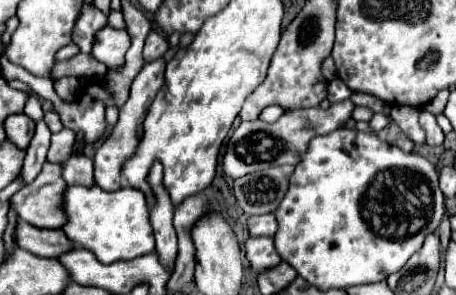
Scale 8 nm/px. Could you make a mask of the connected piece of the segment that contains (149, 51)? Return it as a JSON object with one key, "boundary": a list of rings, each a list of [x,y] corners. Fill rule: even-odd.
{"boundary":[[[151,32],[145,40],[145,50],[143,50],[143,58],[145,62],[155,62],[159,60],[165,52],[167,52],[169,44],[167,44],[167,38],[159,32]]]}

